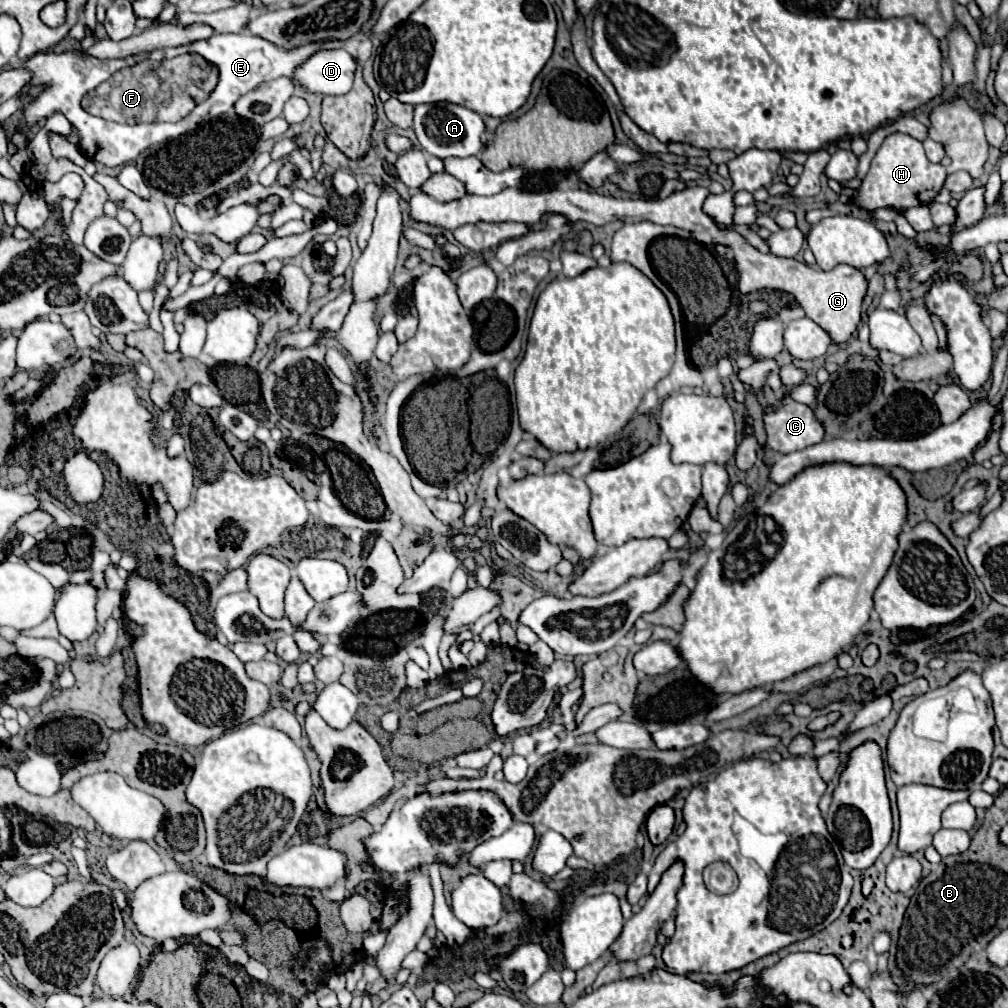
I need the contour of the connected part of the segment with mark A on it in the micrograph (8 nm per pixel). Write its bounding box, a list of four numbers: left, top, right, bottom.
[412,101,486,159]

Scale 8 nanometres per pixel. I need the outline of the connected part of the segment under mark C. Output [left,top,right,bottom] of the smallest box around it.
[762,393,824,455]

